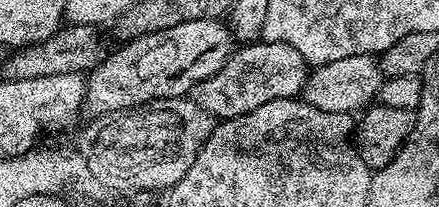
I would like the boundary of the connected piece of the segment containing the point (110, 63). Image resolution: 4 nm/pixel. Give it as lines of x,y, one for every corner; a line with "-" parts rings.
190,19
190,23
178,23
178,27
166,27
166,31
154,31
145,37
125,41
113,48
97,69
87,74
88,90
84,96
84,109
92,115
133,109
148,101
167,97
188,97
192,88
202,79
208,79
222,69
234,52
231,29
220,19

